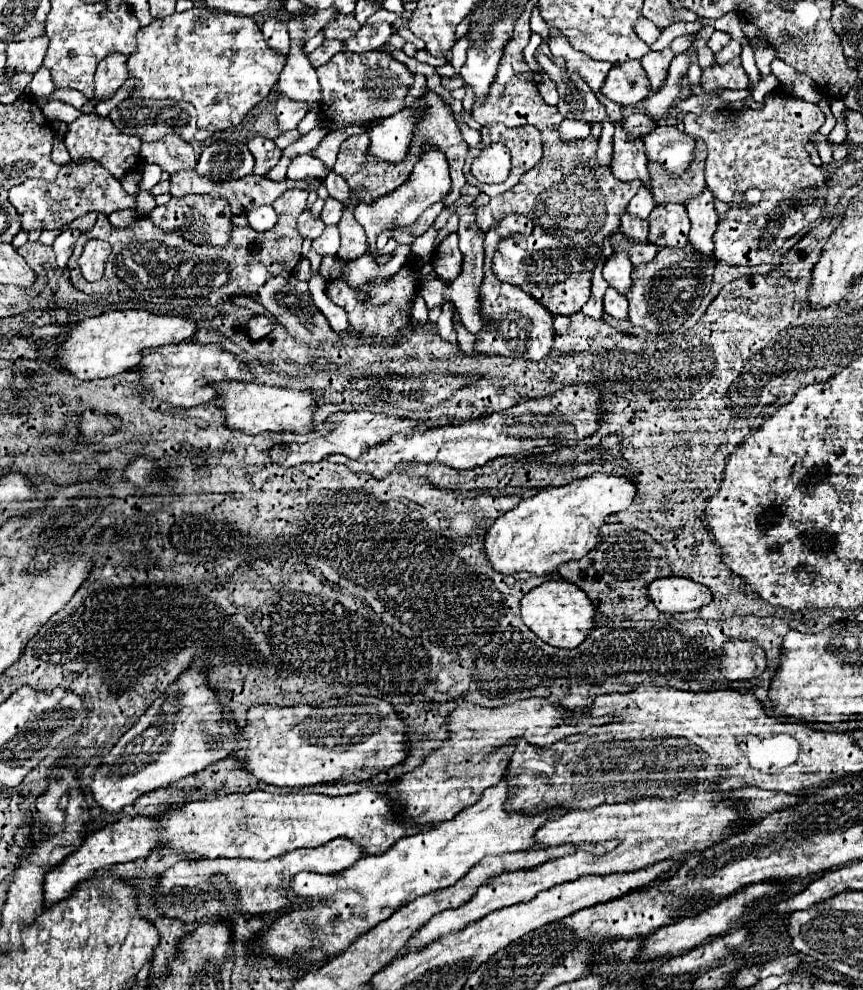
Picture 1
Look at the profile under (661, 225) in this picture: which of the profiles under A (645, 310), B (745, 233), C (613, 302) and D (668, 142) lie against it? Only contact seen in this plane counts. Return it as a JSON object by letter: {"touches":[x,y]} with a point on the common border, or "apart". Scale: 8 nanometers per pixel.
{"A":{"touches":[673,246]},"B":"apart","C":"apart","D":"apart"}

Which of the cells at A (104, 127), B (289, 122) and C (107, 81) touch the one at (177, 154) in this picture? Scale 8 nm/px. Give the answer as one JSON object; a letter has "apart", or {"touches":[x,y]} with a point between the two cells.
{"A":{"touches":[140,153]},"B":"apart","C":"apart"}

